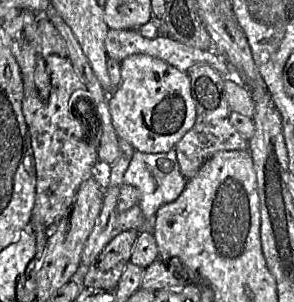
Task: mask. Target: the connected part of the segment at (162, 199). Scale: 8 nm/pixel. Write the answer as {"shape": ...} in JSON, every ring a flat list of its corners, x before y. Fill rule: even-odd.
{"shape":[[175,150,167,153,149,154,135,151,131,162,124,174,124,183,136,187,141,193,139,207,144,217,151,221,151,232,153,230,153,219,157,210,164,204,175,201,183,192,187,180,180,172,180,166,177,161],[168,159,173,163,173,168,170,172,164,173,158,168,158,161]]}

